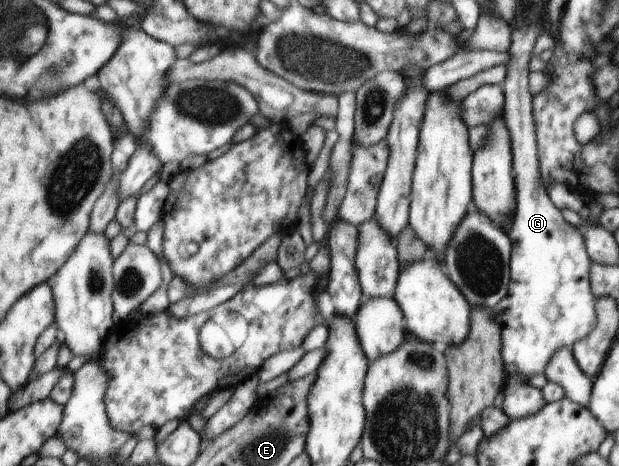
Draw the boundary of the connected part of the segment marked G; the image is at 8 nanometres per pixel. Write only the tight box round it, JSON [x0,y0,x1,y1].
[489,18,597,378]

